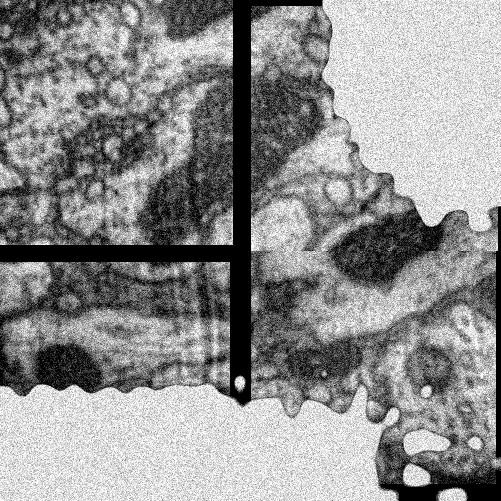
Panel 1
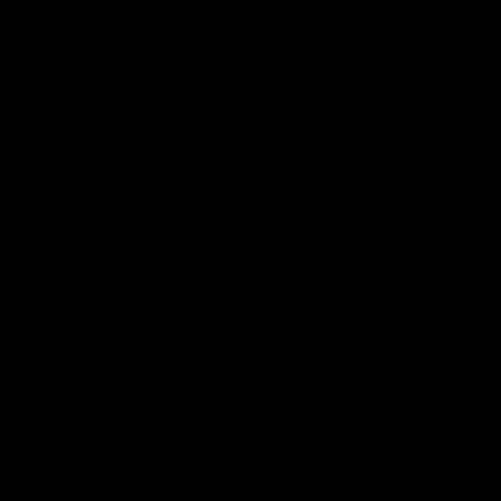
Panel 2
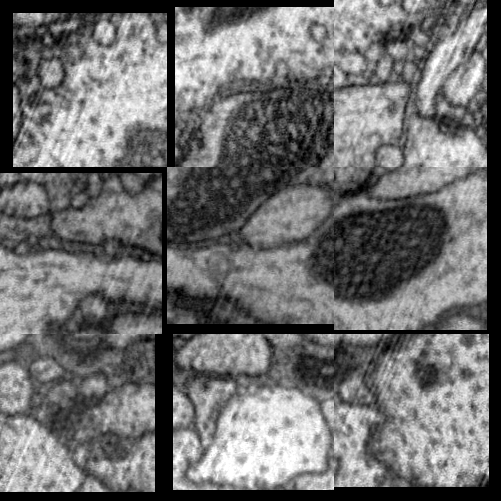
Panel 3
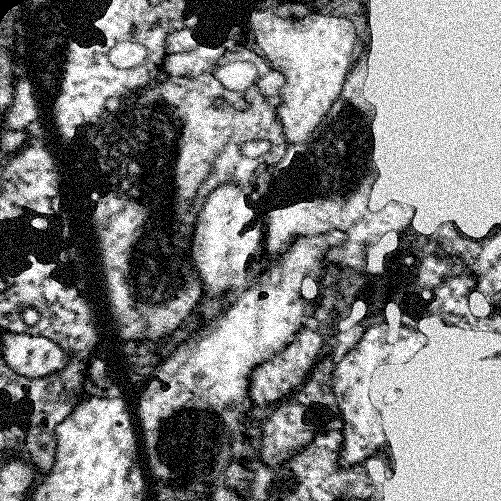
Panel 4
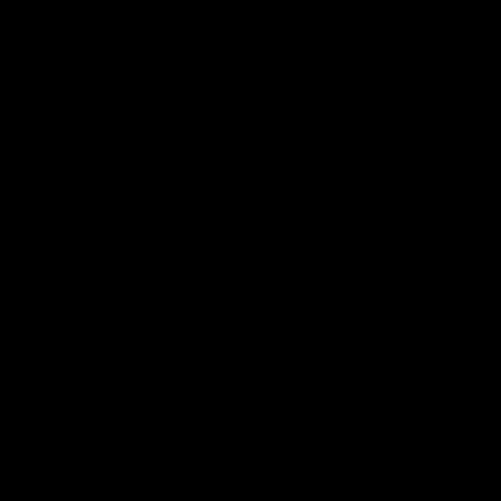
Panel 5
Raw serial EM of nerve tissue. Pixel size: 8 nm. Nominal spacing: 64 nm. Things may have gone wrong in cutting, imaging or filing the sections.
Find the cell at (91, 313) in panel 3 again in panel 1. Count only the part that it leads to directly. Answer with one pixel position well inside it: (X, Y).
(69, 302)

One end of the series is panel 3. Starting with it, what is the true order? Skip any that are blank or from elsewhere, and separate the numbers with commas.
3, 1, 4

